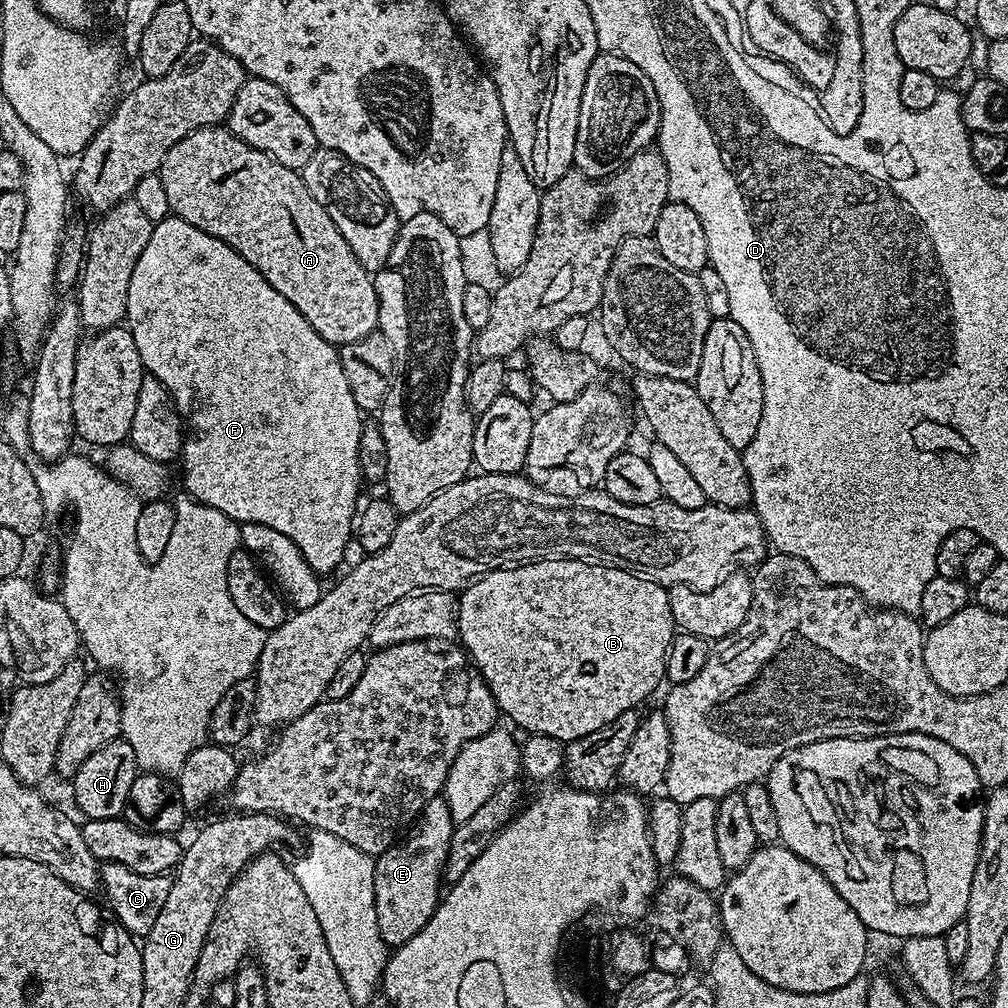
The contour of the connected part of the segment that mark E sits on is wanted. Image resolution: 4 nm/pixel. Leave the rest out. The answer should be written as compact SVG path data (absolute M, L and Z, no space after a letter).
M443 795L435 796L420 811L410 836L375 857L374 892L379 934L390 948L405 944L429 921L442 894L443 870L456 821Z

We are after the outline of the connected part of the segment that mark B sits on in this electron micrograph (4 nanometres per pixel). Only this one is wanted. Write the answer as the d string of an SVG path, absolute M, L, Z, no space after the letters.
M567 558L563 560L534 560L531 564L517 564L511 568L499 568L493 572L487 572L484 576L477 576L467 588L459 593L454 628L458 633L458 636L460 632L461 641L459 640L459 643L462 645L467 659L474 665L481 678L487 682L490 694L494 694L497 709L499 709L503 715L505 712L518 727L525 728L525 733L538 736L549 736L550 738L554 738L561 742L567 742L574 738L582 738L586 734L594 734L594 730L606 726L606 722L614 722L614 718L618 718L618 714L622 714L626 710L640 706L640 703L659 686L660 680L662 684L662 681L665 679L664 663L668 657L668 647L672 645L672 638L674 635L674 625L672 623L672 615L670 614L670 598L668 597L668 588L665 587L665 585L657 584L656 581L649 580L646 576L628 572L625 568L611 568L608 564L594 564L586 560L569 560Z

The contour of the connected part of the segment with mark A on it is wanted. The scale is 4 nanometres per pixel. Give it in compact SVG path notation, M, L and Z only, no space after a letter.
M213 126L194 130L186 138L174 142L174 146L170 146L170 150L164 155L159 175L162 186L166 190L171 215L182 218L186 222L190 222L190 226L198 226L198 230L226 242L226 246L230 246L230 250L234 250L242 258L246 258L246 262L250 262L250 266L254 266L254 270L258 270L258 274L262 274L262 278L266 278L266 282L270 282L270 286L274 286L274 290L278 290L278 294L282 294L282 298L294 302L294 306L302 314L302 318L306 318L306 322L310 322L310 326L314 326L314 330L318 330L318 334L322 334L322 338L326 338L326 342L337 346L353 344L366 338L371 332L377 331L378 298L373 277L364 269L362 262L358 262L358 258L354 258L354 250L350 250L346 238L342 238L338 226L334 226L331 211L325 204L315 200L310 195L310 190L306 190L297 169L282 166L282 162L273 160L262 150L252 148L243 138L228 131L227 127Z

